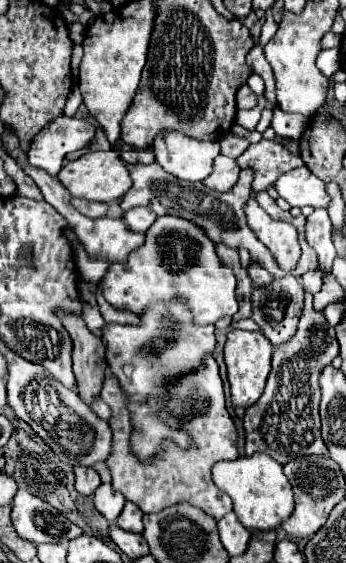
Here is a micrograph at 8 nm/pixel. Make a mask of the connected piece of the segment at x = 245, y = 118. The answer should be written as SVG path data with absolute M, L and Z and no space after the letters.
M265 99L265 103L261 101L257 107L253 107L253 109L249 109L249 111L237 111L237 123L239 123L241 127L245 127L245 129L255 129L255 125L257 125L257 121L259 121L259 117L261 117L263 107L265 107L265 109L273 109L273 103Z

